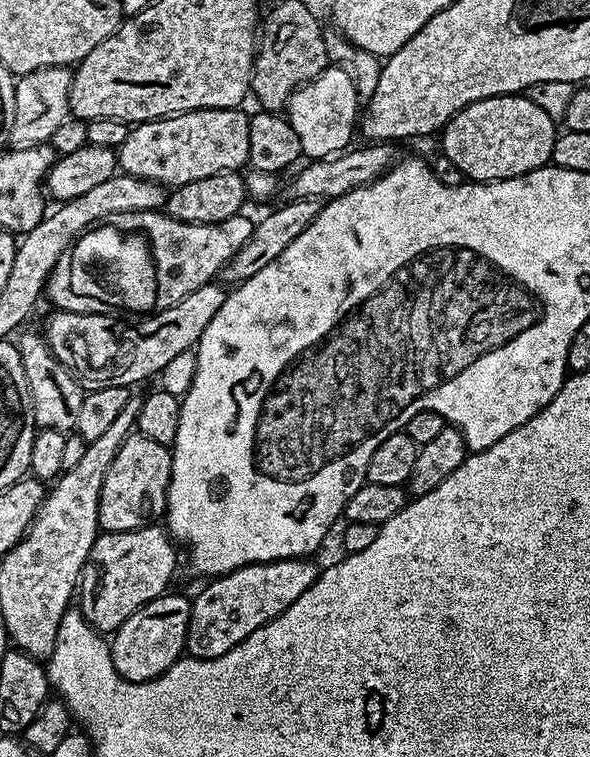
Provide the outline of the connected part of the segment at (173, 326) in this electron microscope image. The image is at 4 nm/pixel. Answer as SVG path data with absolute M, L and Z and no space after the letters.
M216 282L207 284L194 290L192 294L186 294L182 302L178 302L169 308L159 309L151 314L141 315L139 318L124 318L119 320L119 315L102 313L72 313L53 311L53 316L42 327L44 341L50 346L54 358L62 362L72 372L72 376L84 389L85 393L94 390L106 390L106 386L118 386L131 389L132 384L140 384L143 380L159 377L160 372L168 362L173 361L183 351L195 349L199 344L201 334L210 324L211 318L221 309L225 301L227 291Z

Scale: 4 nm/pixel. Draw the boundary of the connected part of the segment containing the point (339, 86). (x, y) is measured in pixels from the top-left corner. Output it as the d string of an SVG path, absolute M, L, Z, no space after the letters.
M329 66L322 74L318 74L318 78L303 84L288 99L286 115L290 126L294 126L298 133L298 142L302 142L303 155L308 160L326 160L345 151L353 143L352 131L355 128L357 131L361 108L362 101L356 93L351 74L346 69Z

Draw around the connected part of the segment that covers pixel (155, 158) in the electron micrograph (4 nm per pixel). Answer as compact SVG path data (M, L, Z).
M207 108L183 112L177 116L158 118L129 127L126 142L118 149L118 168L125 176L153 180L155 184L177 186L209 178L219 172L235 172L248 164L250 154L249 113L240 108Z

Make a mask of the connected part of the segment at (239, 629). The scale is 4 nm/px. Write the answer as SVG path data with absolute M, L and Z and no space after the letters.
M260 563L211 579L190 605L185 651L191 659L213 660L260 629Z

